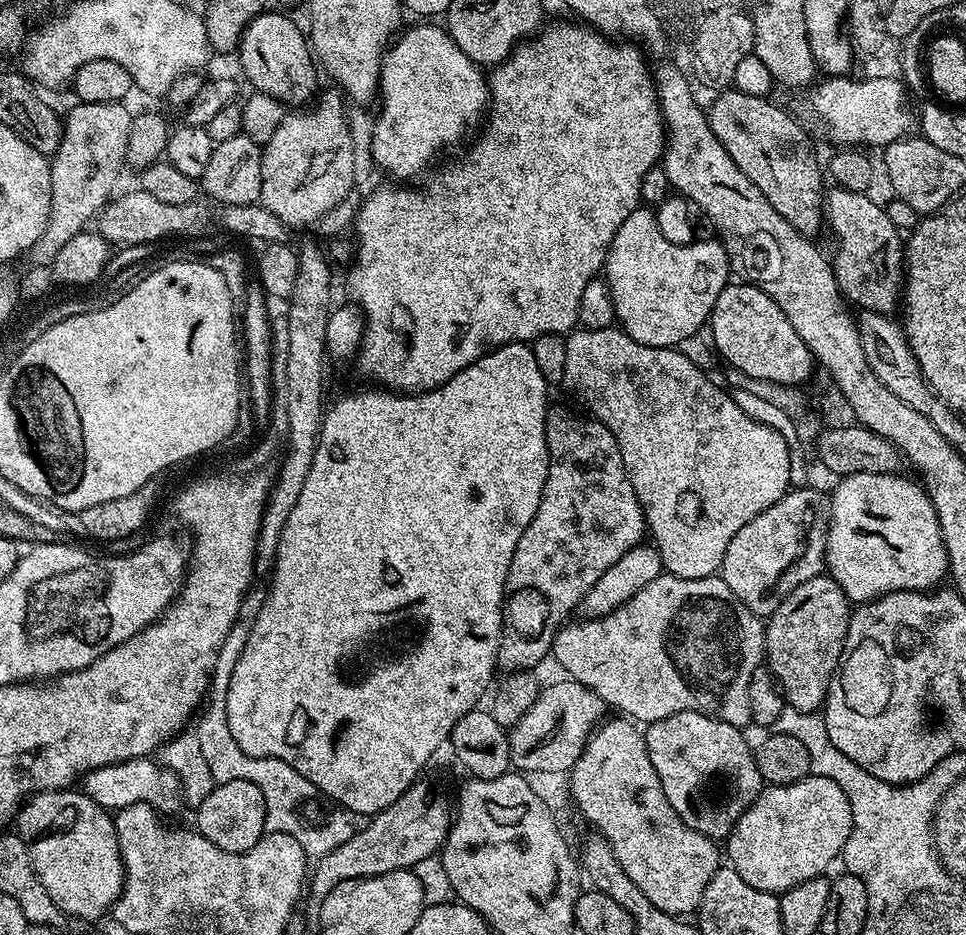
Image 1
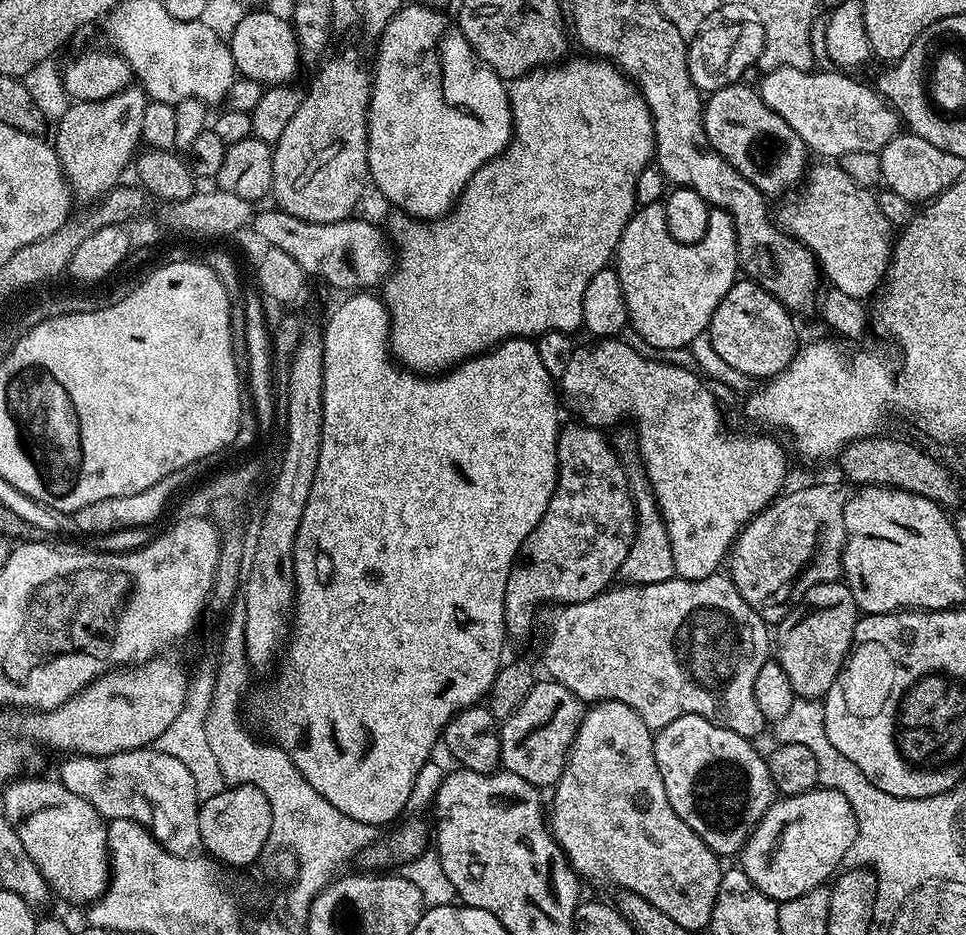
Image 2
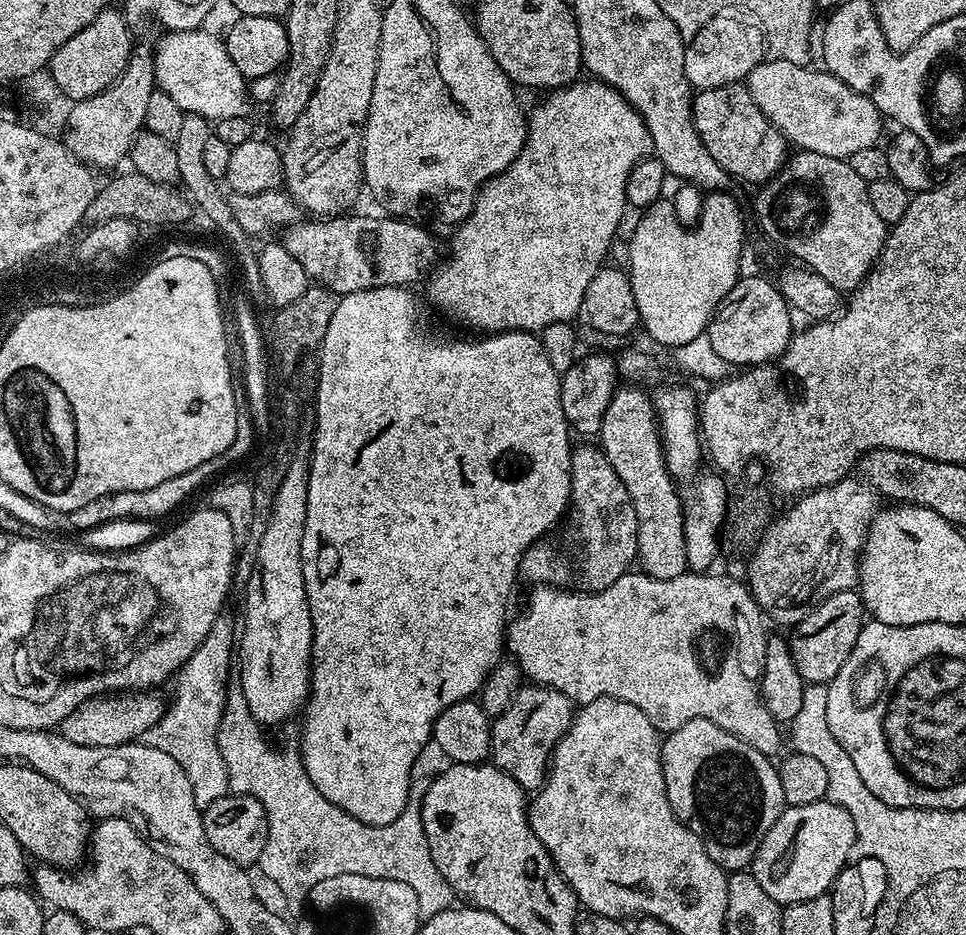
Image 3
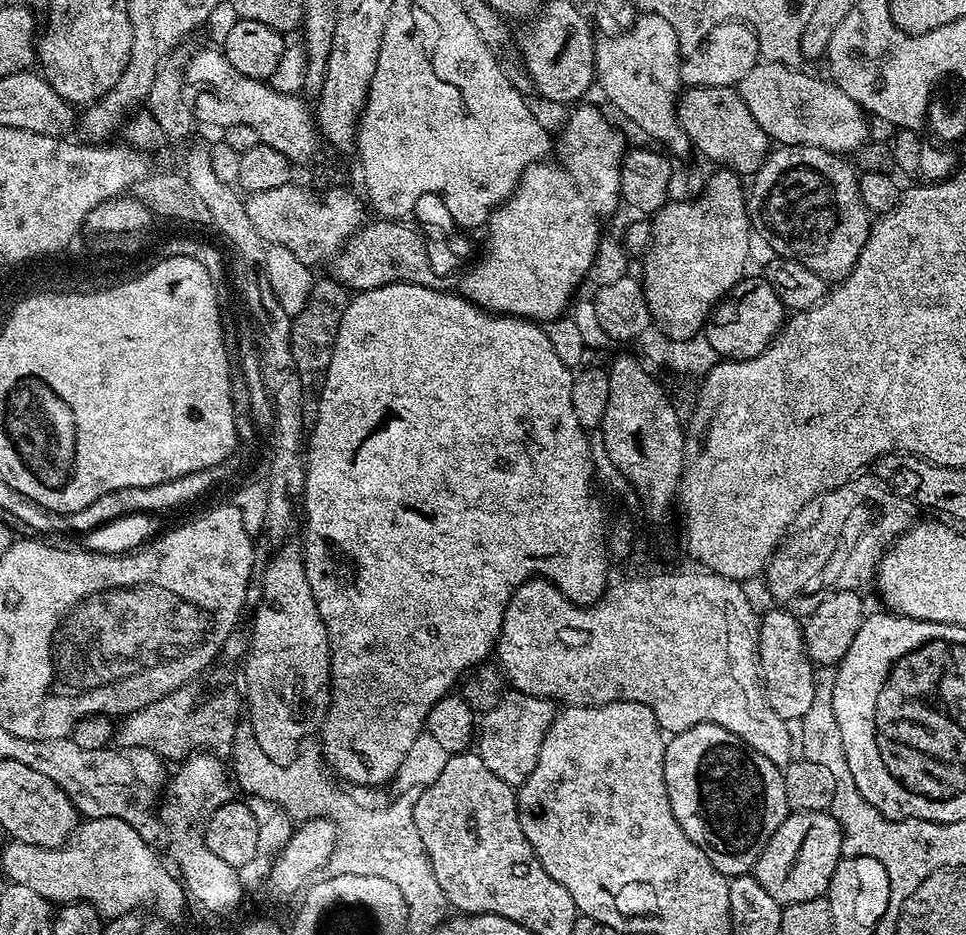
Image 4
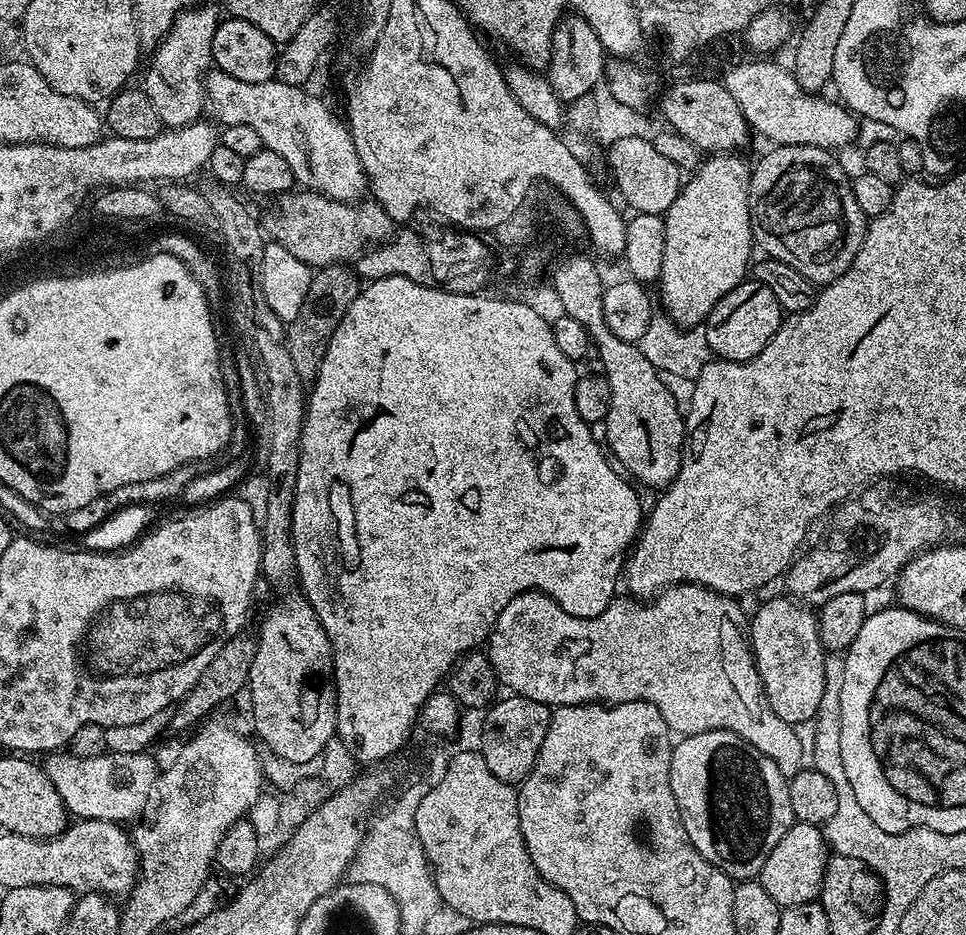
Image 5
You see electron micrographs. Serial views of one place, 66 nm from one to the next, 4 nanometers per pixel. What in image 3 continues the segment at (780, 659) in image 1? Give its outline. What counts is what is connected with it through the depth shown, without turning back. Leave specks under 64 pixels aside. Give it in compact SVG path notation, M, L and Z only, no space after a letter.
M856 590L830 592L823 597L820 605L809 607L803 618L791 629L788 649L794 658L794 666L805 684L828 684L842 670L858 634L866 623L864 603Z

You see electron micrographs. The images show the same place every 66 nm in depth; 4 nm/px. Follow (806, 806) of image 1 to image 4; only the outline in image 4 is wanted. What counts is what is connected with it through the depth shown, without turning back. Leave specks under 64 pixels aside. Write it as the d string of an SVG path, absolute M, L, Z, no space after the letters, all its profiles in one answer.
M831 811L792 812L782 822L782 826L774 830L774 838L770 838L766 850L762 850L758 858L754 875L762 890L766 890L766 894L770 894L770 898L774 898L774 902L778 902L781 906L819 900L827 893L830 878L842 858L843 851L844 831L840 829L840 824Z

